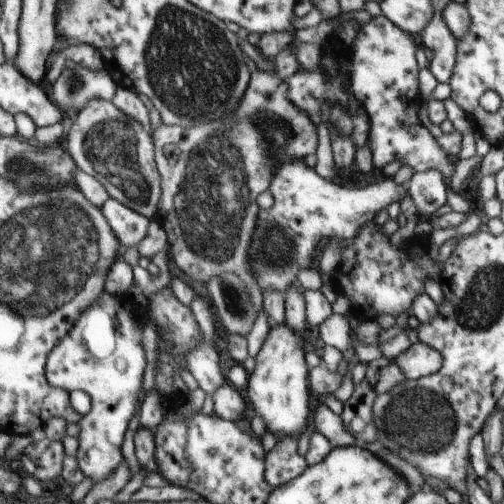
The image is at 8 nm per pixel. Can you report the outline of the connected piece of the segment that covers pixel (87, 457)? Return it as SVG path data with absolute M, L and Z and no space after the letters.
M109 292L102 294L82 312L73 330L48 358L46 371L51 384L67 391L81 390L91 398L90 412L78 422L80 432L77 437L79 442L77 461L84 476L91 478L94 484L106 480L122 464L122 454L120 454L122 438L124 432L128 430L128 422L134 418L140 404L142 378L148 362L142 346L144 332L132 316L132 308L135 305L132 301L128 294L111 295Z

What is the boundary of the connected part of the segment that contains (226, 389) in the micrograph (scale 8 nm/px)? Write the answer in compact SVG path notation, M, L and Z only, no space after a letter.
M230 383L220 386L214 394L214 414L218 414L220 418L232 422L241 422L245 420L244 412L248 410L249 402L244 394L236 390Z

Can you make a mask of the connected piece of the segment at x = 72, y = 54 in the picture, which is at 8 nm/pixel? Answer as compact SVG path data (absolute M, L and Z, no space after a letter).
M89 42L77 44L65 47L55 54L44 79L50 83L56 81L64 66L72 61L82 64L82 66L88 66L90 70L103 70L105 66L102 55Z

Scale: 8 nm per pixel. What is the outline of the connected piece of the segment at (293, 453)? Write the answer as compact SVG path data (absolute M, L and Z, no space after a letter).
M282 438L269 451L265 476L270 486L296 480L308 468L304 456L298 453L298 438Z

